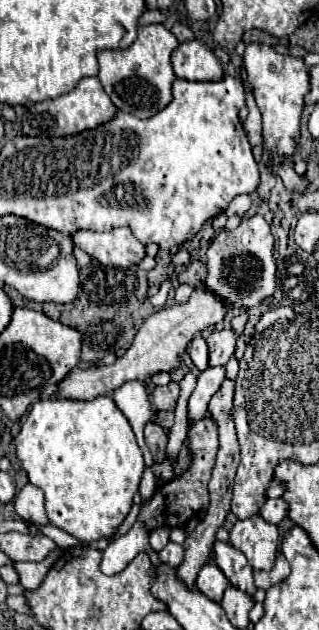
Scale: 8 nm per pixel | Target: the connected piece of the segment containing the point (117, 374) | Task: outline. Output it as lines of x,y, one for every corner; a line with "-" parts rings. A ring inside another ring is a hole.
195,288
187,302
173,304
173,306
163,308
163,310
155,312
153,316
149,316
145,320
145,324
139,328
131,348
121,358
117,358
115,364
91,366
87,370
77,368
75,372
71,372
71,376
67,376
59,384
57,396
65,398
65,400
95,400
97,396
113,394
113,388
119,388
121,384
125,384
129,380
145,382
153,374
173,372
181,366
181,356
185,354
187,344
201,330
223,322
229,310
231,310
229,304
221,304
221,300
217,300
217,296
213,296
213,292
205,292
205,288

